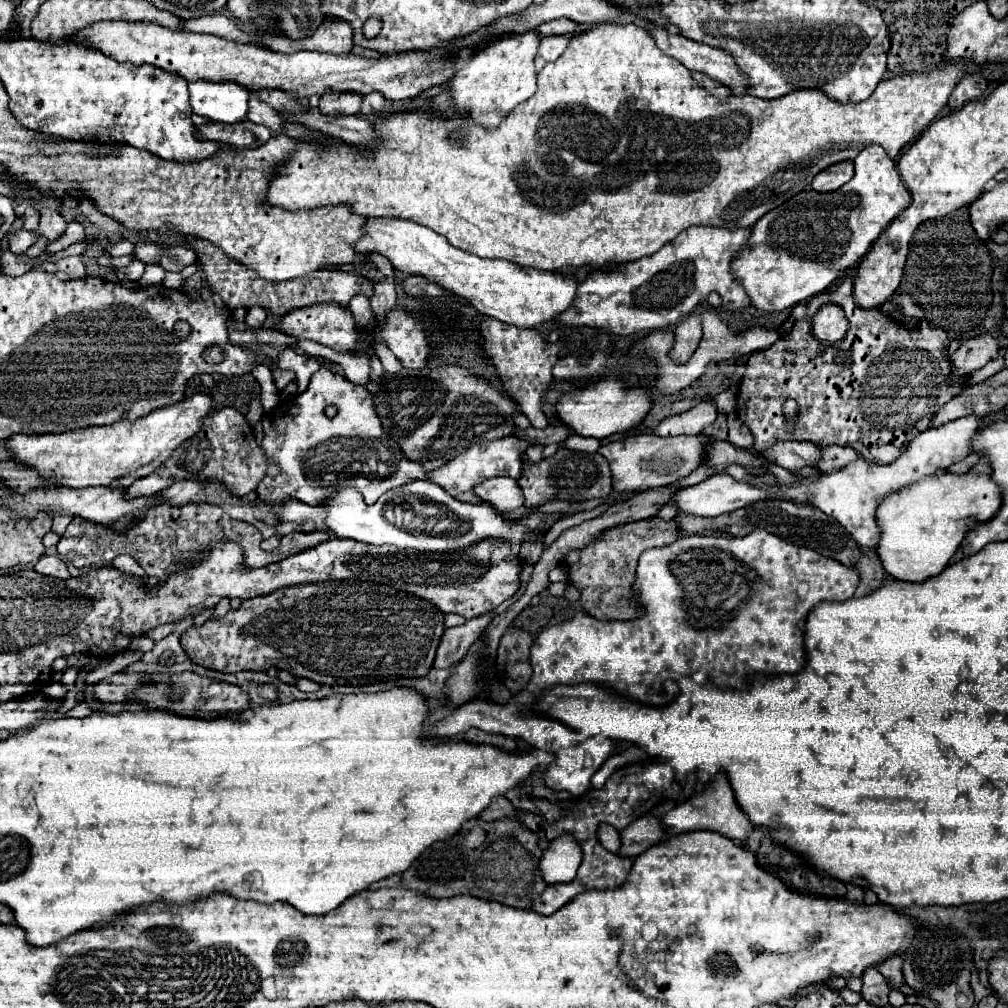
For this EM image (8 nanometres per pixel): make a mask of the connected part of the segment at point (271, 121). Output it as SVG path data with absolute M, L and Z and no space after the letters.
M250 96L248 118L250 118L252 122L258 122L258 124L268 126L274 134L284 132L284 120L282 120L276 112L272 112L272 108L268 108L268 104L260 104L260 102L256 102L254 96Z

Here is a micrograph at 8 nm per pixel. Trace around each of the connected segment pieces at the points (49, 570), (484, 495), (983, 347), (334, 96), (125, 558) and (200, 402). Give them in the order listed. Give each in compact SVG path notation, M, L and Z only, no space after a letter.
M44 554L36 566L34 566L36 572L44 574L44 576L52 576L52 578L58 578L58 580L68 580L70 574L68 574L68 566L66 562L60 558L60 556L50 556L50 554Z
M492 478L484 484L478 484L474 492L488 504L496 504L496 508L516 510L524 504L524 494L514 478Z
M982 334L976 338L970 338L960 344L960 348L950 356L954 370L958 372L974 372L982 368L986 362L998 358L998 342L990 334Z
M326 92L320 98L320 112L330 116L358 116L364 96L358 92Z
M129 555L117 556L111 563L111 566L120 570L121 572L126 572L131 570L131 574L137 575L138 577L144 577L143 568Z
M196 392L172 406L156 408L136 420L116 420L108 426L88 426L60 434L16 434L8 440L8 448L18 462L32 464L40 476L56 480L60 486L110 486L116 478L144 478L154 472L172 452L202 430L204 420L212 412L212 396Z

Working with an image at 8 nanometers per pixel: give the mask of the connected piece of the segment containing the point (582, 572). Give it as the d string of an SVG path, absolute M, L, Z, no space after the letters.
M658 518L630 522L624 526L610 528L600 538L596 538L588 548L570 552L562 564L568 566L570 584L574 584L580 592L582 608L596 616L598 620L614 620L614 618L636 618L636 606L632 596L632 582L636 578L634 568L644 550L672 544L678 538L676 522L664 522Z

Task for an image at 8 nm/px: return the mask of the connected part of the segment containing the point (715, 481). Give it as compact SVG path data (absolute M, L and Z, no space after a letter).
M714 474L710 478L706 478L704 482L696 484L696 486L688 486L688 488L680 488L680 492L676 492L670 500L668 506L676 506L680 512L684 514L692 514L692 516L720 516L726 512L732 512L736 508L742 508L746 504L752 504L756 500L762 498L774 498L770 492L756 488L750 482L740 482L734 480L730 474Z

